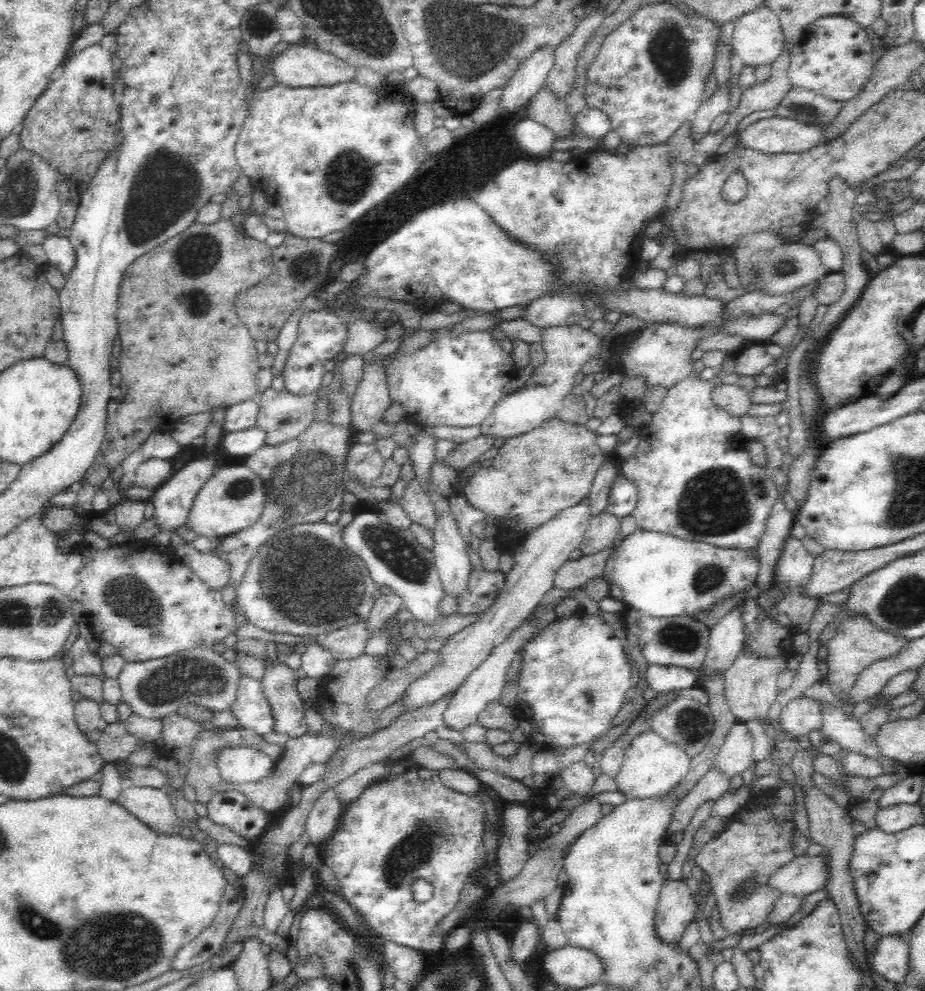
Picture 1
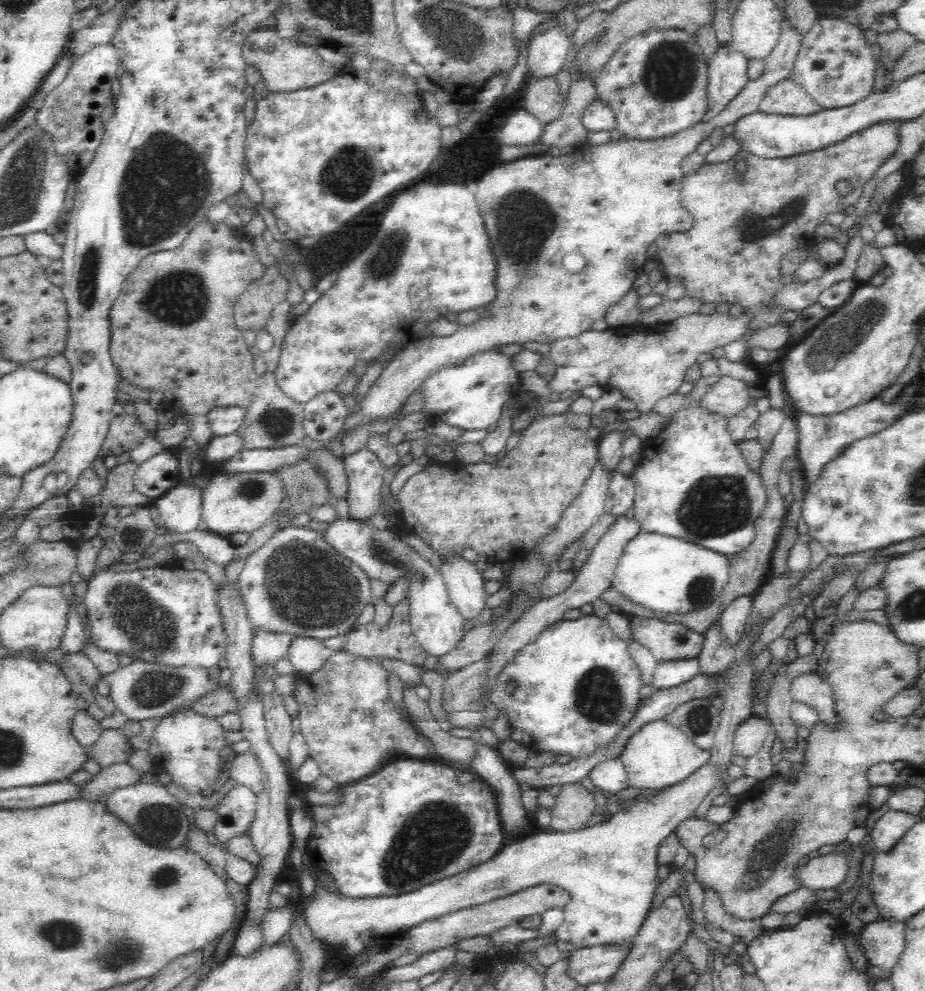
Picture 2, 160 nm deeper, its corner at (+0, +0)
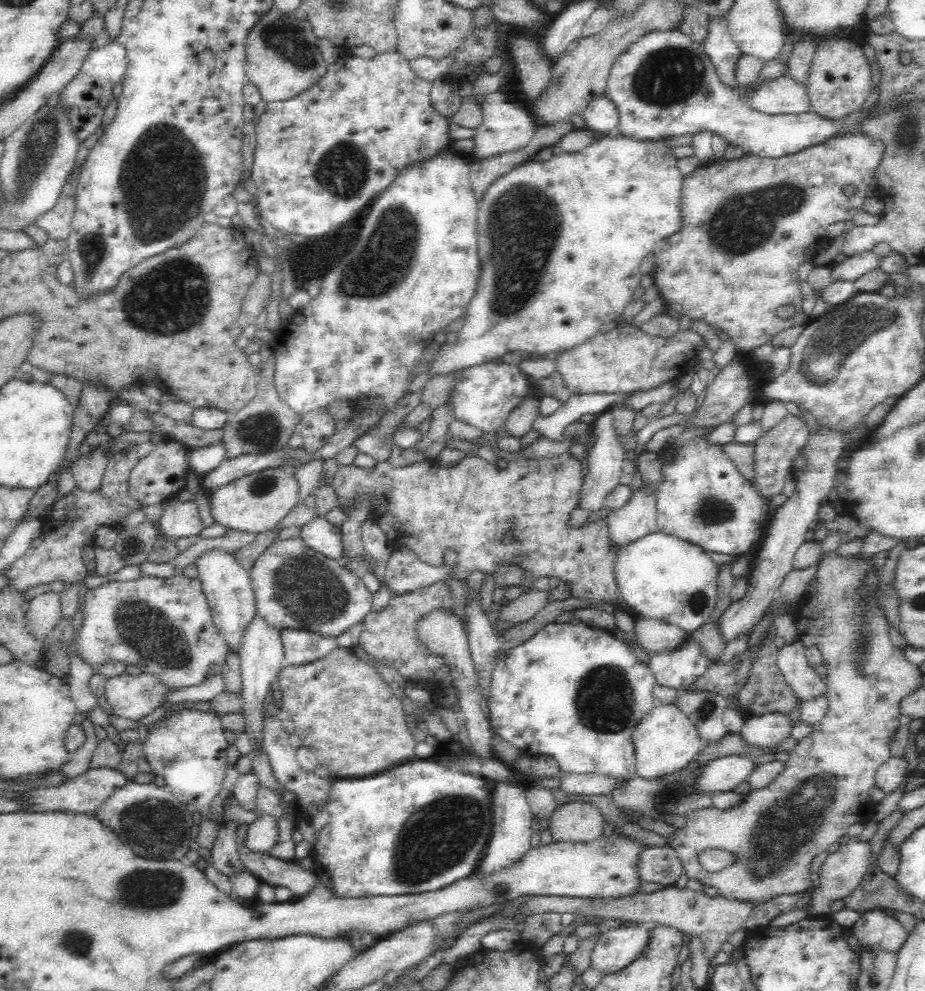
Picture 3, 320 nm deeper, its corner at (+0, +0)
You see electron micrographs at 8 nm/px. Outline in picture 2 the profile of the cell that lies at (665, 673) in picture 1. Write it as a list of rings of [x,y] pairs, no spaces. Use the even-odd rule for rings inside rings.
[[[698,657],[658,662],[653,672],[652,685],[658,689],[672,688],[692,680],[698,673],[700,673]]]

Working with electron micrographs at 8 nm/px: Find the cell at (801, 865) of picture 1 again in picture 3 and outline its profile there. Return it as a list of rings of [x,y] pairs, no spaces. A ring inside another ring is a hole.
[[[851,839],[848,843],[840,845],[837,852],[830,853],[822,866],[822,870],[820,870],[820,885],[813,893],[812,900],[808,902],[807,911],[809,916],[820,917],[831,914],[830,906],[832,906],[833,901],[843,900],[844,897],[847,897],[860,886],[873,863],[870,843],[860,840]]]

